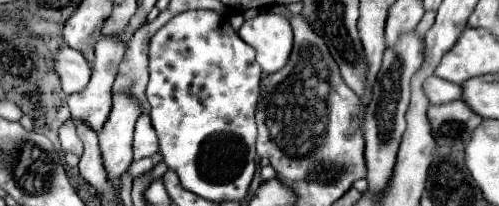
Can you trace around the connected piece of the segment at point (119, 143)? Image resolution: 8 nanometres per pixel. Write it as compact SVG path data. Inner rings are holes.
M131 95L113 97L113 109L107 117L107 123L103 125L103 131L99 133L99 147L103 153L103 167L107 169L107 179L121 177L129 169L133 161L133 127L139 115L141 115L139 103Z

